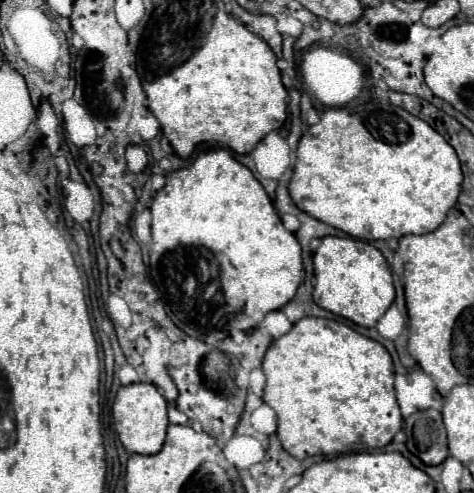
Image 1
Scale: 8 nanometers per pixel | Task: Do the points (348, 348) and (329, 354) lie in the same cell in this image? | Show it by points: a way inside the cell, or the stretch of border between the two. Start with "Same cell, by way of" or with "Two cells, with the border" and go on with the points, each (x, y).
Same cell, by way of (338, 353)

